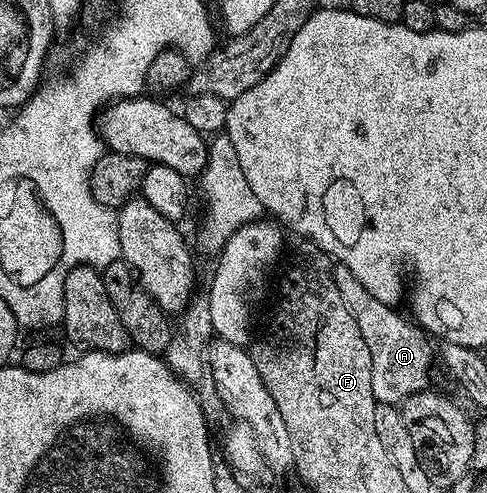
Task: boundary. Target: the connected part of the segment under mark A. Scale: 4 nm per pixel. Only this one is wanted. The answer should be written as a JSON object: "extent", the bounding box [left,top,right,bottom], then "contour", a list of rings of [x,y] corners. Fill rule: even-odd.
{"extent":[333,263,435,405],"contour":[[[334,263],[333,277],[339,294],[371,350],[371,390],[378,403],[396,405],[408,396],[424,391],[430,384],[431,366],[435,364],[435,344],[428,332],[408,315],[400,316],[391,304],[379,302],[375,294],[367,294],[367,286],[347,270],[347,266]],[[433,344],[434,348],[433,348]]]}

